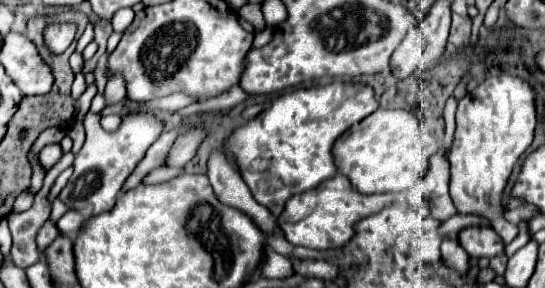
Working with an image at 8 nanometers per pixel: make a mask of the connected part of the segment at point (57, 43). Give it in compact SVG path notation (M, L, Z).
M49 25L45 29L45 43L49 51L63 53L75 37L75 25Z

